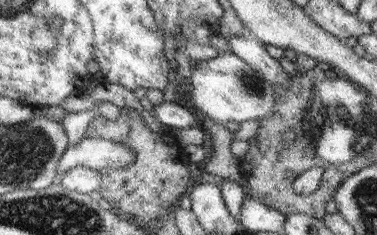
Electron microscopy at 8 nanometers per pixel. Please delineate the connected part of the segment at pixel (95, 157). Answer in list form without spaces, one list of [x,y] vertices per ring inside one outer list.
[[[93,137],[84,138],[80,144],[68,146],[57,166],[59,183],[63,174],[71,168],[85,166],[100,171],[108,168],[124,168],[135,161],[135,154],[128,146]]]

